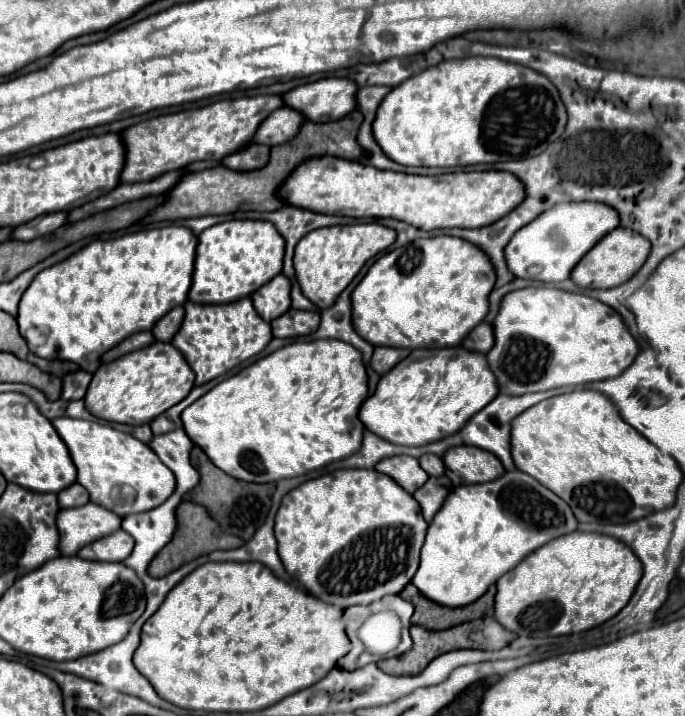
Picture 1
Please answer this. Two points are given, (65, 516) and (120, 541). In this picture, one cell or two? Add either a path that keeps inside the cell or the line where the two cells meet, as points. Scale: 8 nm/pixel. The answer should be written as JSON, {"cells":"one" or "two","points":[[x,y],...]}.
{"cells":"two","points":[[76,555],[88,543],[101,539],[106,535],[111,535],[121,528]]}

